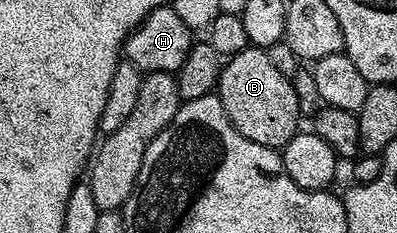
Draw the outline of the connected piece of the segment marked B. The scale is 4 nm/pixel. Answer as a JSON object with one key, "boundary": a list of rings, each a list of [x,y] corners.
{"boundary":[[[250,46],[228,57],[222,63],[215,94],[221,99],[231,126],[235,126],[243,138],[259,142],[259,146],[280,150],[299,131],[297,123],[302,123],[303,117],[292,79],[275,70],[275,65],[267,59],[263,48]]]}

